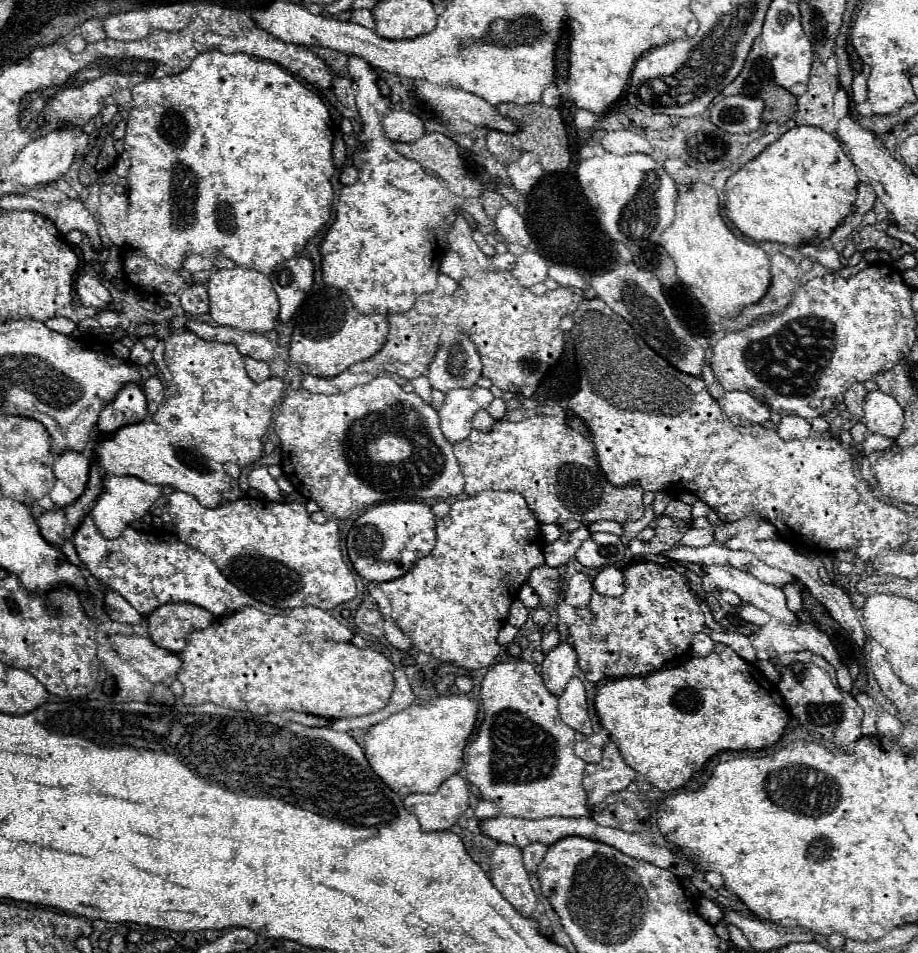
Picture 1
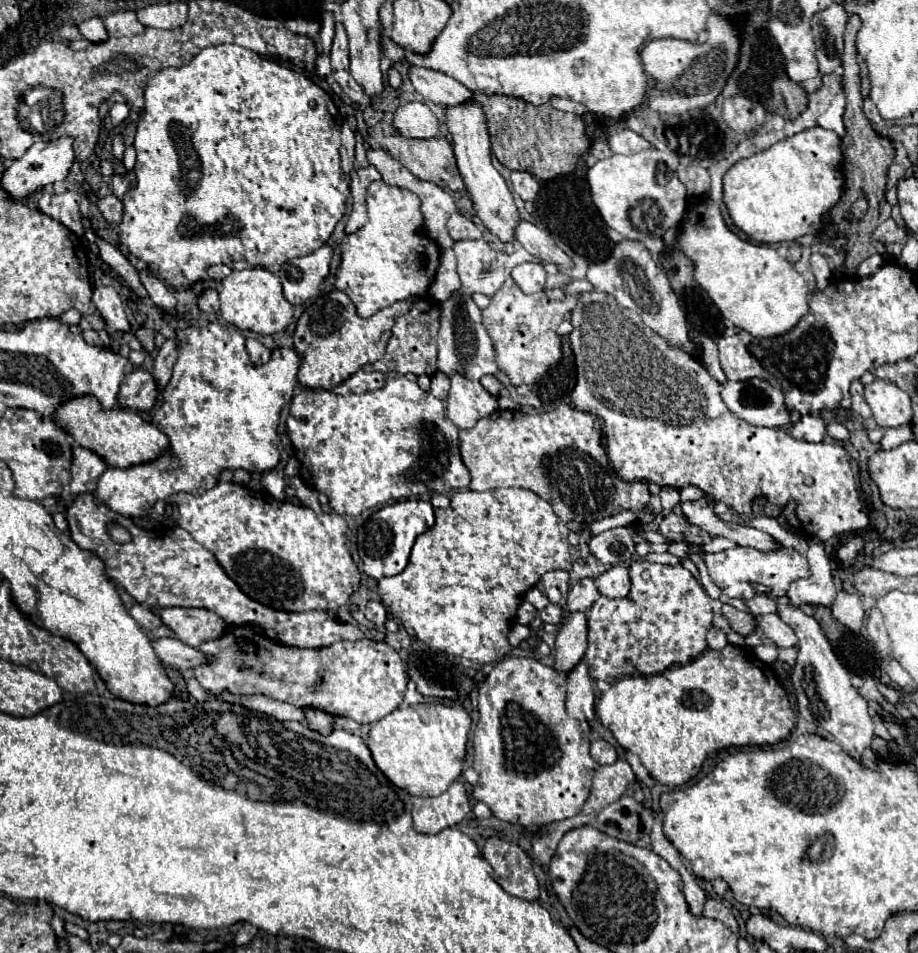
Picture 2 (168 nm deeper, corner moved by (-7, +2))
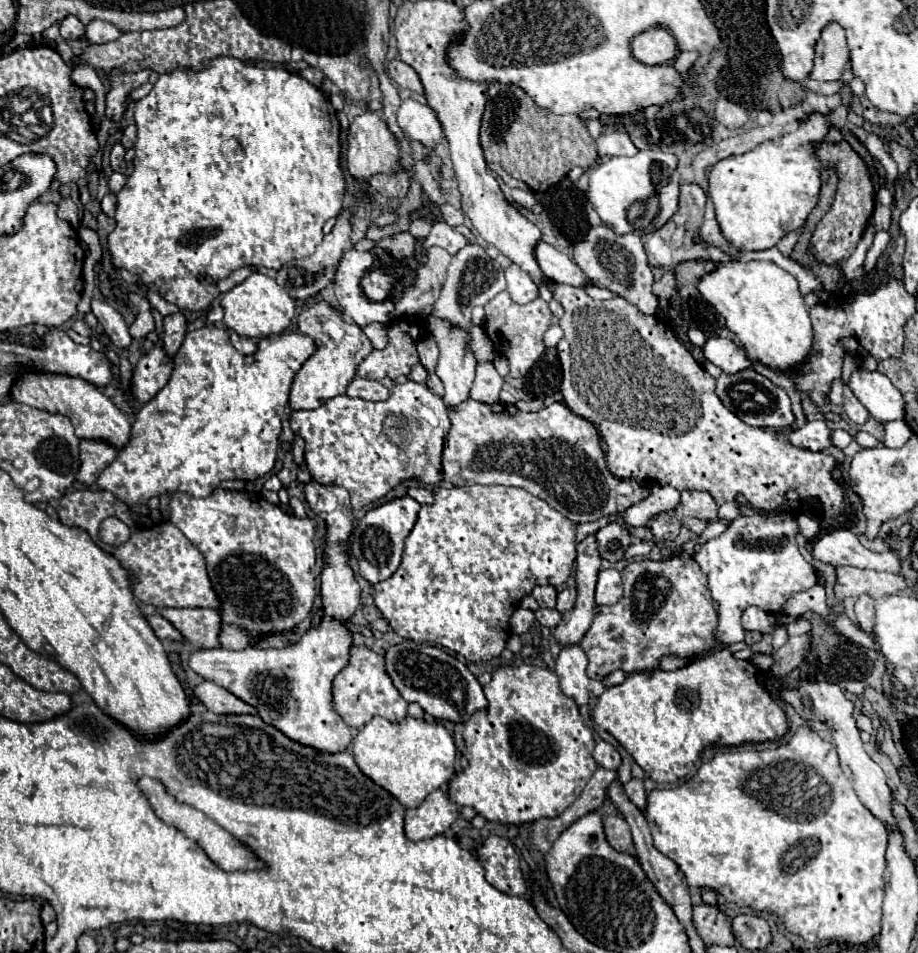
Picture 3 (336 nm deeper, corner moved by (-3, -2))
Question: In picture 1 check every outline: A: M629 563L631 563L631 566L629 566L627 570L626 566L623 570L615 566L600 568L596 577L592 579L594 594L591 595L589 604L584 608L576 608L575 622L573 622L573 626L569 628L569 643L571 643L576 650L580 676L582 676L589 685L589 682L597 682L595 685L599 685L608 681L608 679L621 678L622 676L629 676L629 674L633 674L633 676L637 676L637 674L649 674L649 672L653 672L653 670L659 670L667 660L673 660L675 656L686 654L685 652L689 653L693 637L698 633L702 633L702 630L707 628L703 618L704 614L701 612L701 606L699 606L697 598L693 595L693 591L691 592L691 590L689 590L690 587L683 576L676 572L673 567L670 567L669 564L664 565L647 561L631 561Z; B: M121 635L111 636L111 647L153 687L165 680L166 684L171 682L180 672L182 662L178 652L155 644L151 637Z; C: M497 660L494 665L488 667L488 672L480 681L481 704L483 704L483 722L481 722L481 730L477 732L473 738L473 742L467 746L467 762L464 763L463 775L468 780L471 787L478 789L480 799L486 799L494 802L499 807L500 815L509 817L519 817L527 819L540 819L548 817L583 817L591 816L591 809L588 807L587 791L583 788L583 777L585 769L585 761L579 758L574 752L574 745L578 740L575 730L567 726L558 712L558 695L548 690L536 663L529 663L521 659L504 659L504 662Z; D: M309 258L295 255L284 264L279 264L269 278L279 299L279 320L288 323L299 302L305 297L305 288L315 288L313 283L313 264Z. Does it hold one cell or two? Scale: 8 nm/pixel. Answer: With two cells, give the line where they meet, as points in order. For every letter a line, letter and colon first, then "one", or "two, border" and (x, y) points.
A: two, border (622, 570), (624, 589), (621, 595), (606, 596), (597, 591), (594, 592)
B: one
C: one
D: one

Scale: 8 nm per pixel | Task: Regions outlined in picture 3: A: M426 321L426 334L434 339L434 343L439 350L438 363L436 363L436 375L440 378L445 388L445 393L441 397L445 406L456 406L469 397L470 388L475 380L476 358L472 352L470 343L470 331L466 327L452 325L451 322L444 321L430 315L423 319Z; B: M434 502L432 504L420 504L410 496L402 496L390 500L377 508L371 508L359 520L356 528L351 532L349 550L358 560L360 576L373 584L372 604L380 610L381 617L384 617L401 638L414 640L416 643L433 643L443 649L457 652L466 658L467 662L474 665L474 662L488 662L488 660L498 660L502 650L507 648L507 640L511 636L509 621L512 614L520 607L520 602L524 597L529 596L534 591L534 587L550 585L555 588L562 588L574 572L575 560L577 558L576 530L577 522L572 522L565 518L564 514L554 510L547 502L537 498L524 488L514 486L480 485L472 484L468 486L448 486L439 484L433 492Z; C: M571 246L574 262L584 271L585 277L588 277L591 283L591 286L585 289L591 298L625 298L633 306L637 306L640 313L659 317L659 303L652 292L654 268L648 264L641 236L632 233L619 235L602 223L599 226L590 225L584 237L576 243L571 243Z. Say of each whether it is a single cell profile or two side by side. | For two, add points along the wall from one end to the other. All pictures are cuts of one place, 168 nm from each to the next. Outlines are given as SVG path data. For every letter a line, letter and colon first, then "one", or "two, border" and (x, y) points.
A: one
B: two, border (421, 504), (415, 522), (405, 537), (399, 565), (387, 578), (373, 585)
C: two, border (591, 285), (609, 289), (617, 296)

